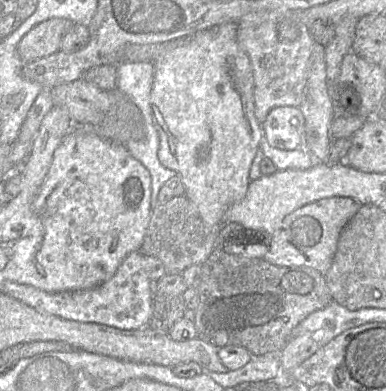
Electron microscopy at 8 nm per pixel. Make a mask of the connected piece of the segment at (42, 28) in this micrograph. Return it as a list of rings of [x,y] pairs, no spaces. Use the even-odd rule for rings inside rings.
[[[52,18],[33,27],[18,44],[18,54],[24,64],[61,51],[61,41],[73,23]]]

